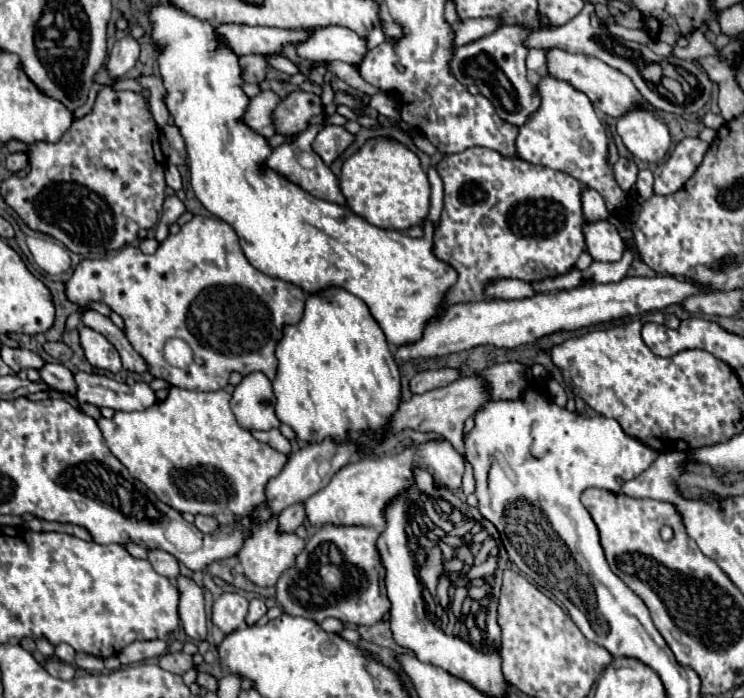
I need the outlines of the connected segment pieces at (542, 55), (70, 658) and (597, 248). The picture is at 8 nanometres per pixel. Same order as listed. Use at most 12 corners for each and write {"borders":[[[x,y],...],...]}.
{"borders":[[[530,50],[528,80],[546,72],[546,52]],[[68,644],[56,646],[56,658],[74,664],[74,648]],[[608,222],[584,224],[586,248],[598,262],[618,262],[624,242]]]}

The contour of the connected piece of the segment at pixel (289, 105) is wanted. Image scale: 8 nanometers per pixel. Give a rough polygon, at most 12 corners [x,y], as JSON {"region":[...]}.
{"region":[[294,90],[272,114],[278,134],[298,136],[322,100],[314,92]]}

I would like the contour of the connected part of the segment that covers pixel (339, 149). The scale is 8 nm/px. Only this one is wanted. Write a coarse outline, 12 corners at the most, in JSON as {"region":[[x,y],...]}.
{"region":[[324,126],[312,150],[332,164],[352,142],[344,126]]}

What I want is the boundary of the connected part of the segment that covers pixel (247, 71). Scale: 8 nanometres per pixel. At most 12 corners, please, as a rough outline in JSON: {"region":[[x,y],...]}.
{"region":[[242,56],[240,70],[246,82],[262,82],[266,60]]}

